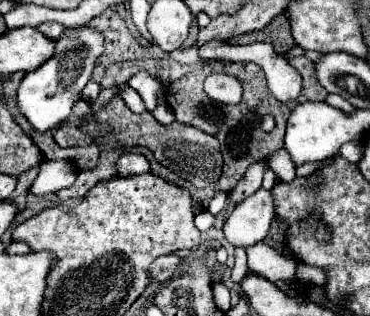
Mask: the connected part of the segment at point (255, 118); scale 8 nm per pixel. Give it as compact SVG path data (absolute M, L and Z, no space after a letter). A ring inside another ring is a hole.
M294 57L290 59L290 63L302 73L302 93L298 95L298 99L290 101L290 103L278 103L274 95L270 95L268 91L268 85L266 85L266 77L264 77L264 71L260 69L260 65L256 63L232 63L232 61L210 61L206 65L200 65L196 67L192 73L184 75L180 81L174 81L166 87L166 101L168 105L174 109L174 115L178 121L182 121L184 125L192 125L192 127L198 127L202 131L206 131L208 135L214 135L218 137L220 141L220 151L222 151L222 157L224 157L224 169L222 169L222 175L218 179L216 185L212 187L206 187L206 189L198 189L194 187L188 181L182 181L182 179L176 179L176 175L170 175L166 168L160 165L154 158L153 153L146 150L148 155L146 158L151 165L151 172L162 176L169 183L176 184L180 187L188 189L190 195L192 195L192 209L194 213L198 211L204 211L210 203L210 199L214 197L216 191L226 191L230 193L238 181L242 179L242 175L246 173L248 165L252 165L254 161L266 161L272 157L272 153L276 149L280 149L284 145L284 129L286 129L286 121L288 121L288 115L290 111L304 103L304 101L324 101L328 91L324 87L318 87L318 81L314 79L314 63L306 57ZM210 73L230 73L234 77L238 77L242 83L244 83L244 99L242 103L238 105L224 105L224 103L218 103L218 101L212 101L208 99L208 95L204 93L202 89L202 83L204 79L210 75ZM264 113L272 113L276 117L276 127L270 131L270 133L264 133L260 129L260 117Z

